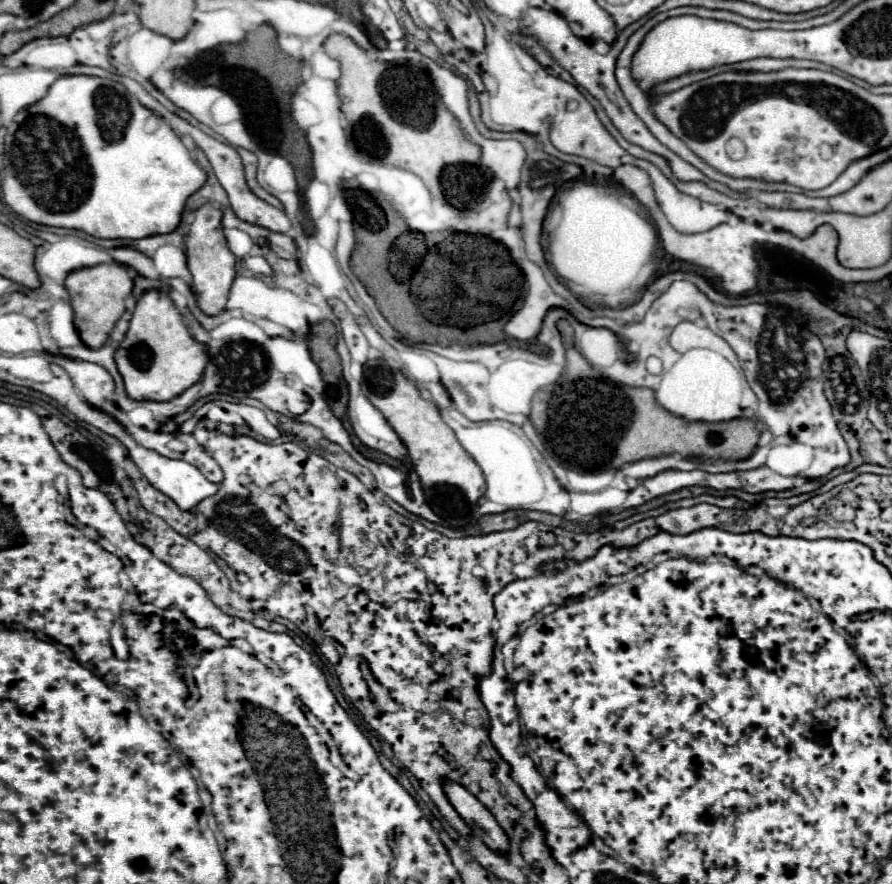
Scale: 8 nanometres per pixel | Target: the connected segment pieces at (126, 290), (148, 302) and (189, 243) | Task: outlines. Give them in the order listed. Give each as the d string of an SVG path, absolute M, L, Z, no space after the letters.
M110 262L110 264L98 264L90 268L72 270L66 278L66 290L72 298L74 308L74 326L80 334L80 340L90 348L100 348L108 342L108 332L118 322L118 318L124 314L126 298L132 292L132 278L128 276L128 268Z
M148 290L136 304L130 328L116 348L116 366L132 400L166 402L196 384L208 364L208 348L196 342L164 290Z
M204 204L194 212L194 222L190 224L190 232L186 236L186 256L188 256L188 270L194 282L194 294L198 300L200 310L208 316L216 316L226 308L230 286L236 278L236 258L228 252L222 234L222 212L214 204Z

